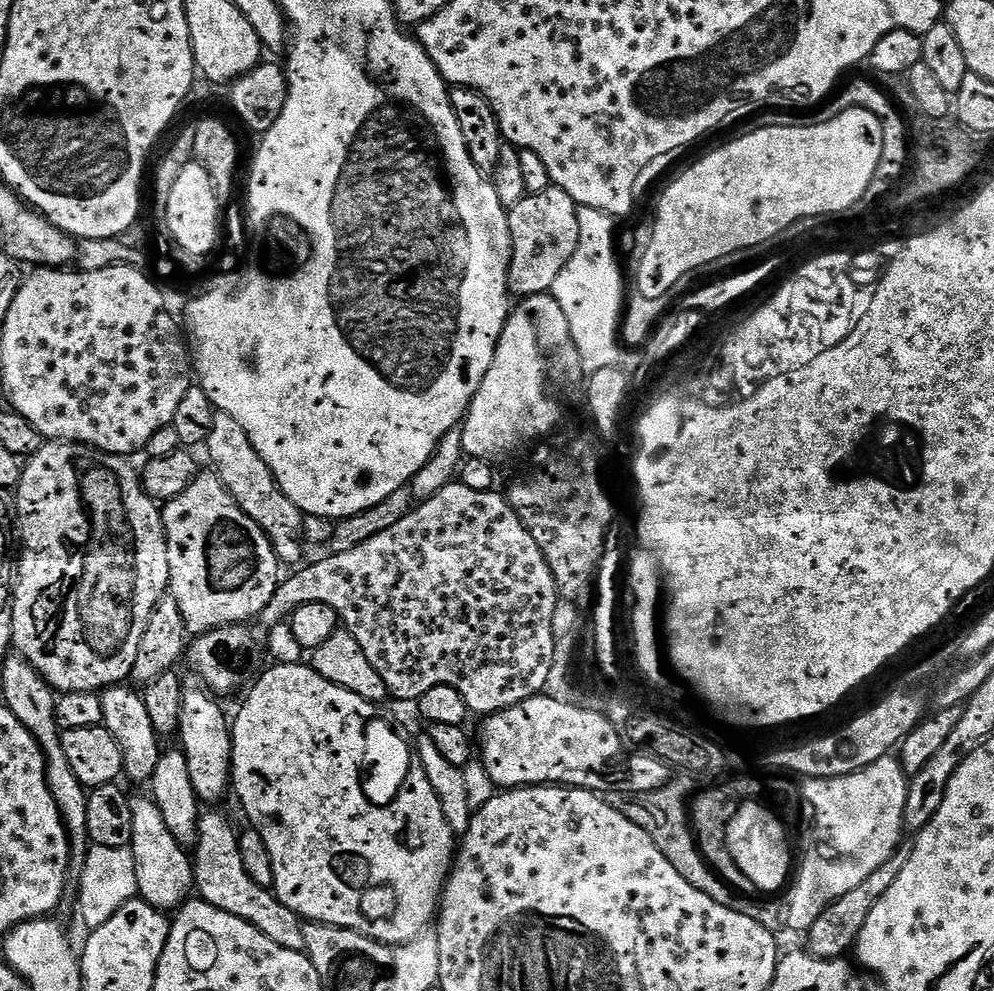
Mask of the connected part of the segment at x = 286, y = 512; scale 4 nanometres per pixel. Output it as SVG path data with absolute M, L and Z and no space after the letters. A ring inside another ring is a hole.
M218 412L214 414L214 424L210 426L210 434L206 441L208 460L211 471L215 472L226 486L226 490L234 498L234 502L246 515L254 520L266 534L266 538L276 551L276 559L281 565L301 563L300 546L302 547L301 526L302 513L284 491L278 486L274 474L262 462L258 450L246 438L246 430L230 414ZM300 560L300 561L299 561Z

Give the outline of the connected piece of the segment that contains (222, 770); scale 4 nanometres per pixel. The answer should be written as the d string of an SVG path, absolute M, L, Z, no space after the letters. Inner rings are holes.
M189 687L182 698L182 714L178 744L188 760L190 782L194 782L196 796L205 805L212 806L215 800L229 795L232 783L232 730L230 716L220 709L213 693L203 687Z

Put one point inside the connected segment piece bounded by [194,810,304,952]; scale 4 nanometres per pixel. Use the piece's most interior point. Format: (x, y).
(220, 879)

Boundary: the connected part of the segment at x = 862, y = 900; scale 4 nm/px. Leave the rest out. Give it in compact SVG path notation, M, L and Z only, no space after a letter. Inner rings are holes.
M911 847L897 848L896 853L886 863L878 866L878 870L874 870L874 874L870 874L870 878L866 878L866 882L854 886L854 890L850 890L850 894L846 894L831 904L818 918L818 922L814 922L814 926L808 928L807 951L821 960L838 960L847 957L856 947L856 939L862 926L866 926L866 918L870 918L870 910L874 910L874 906L878 906L878 898L882 898L882 894L886 894L886 890L890 890L890 886L894 886L898 874L902 874L906 862L910 862L911 854Z

